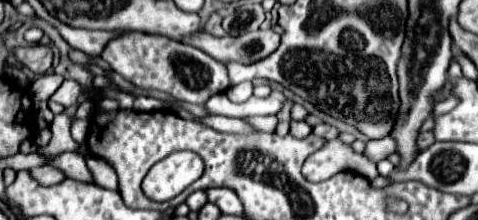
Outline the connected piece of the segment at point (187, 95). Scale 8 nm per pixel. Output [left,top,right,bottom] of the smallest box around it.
[102,32,228,106]

